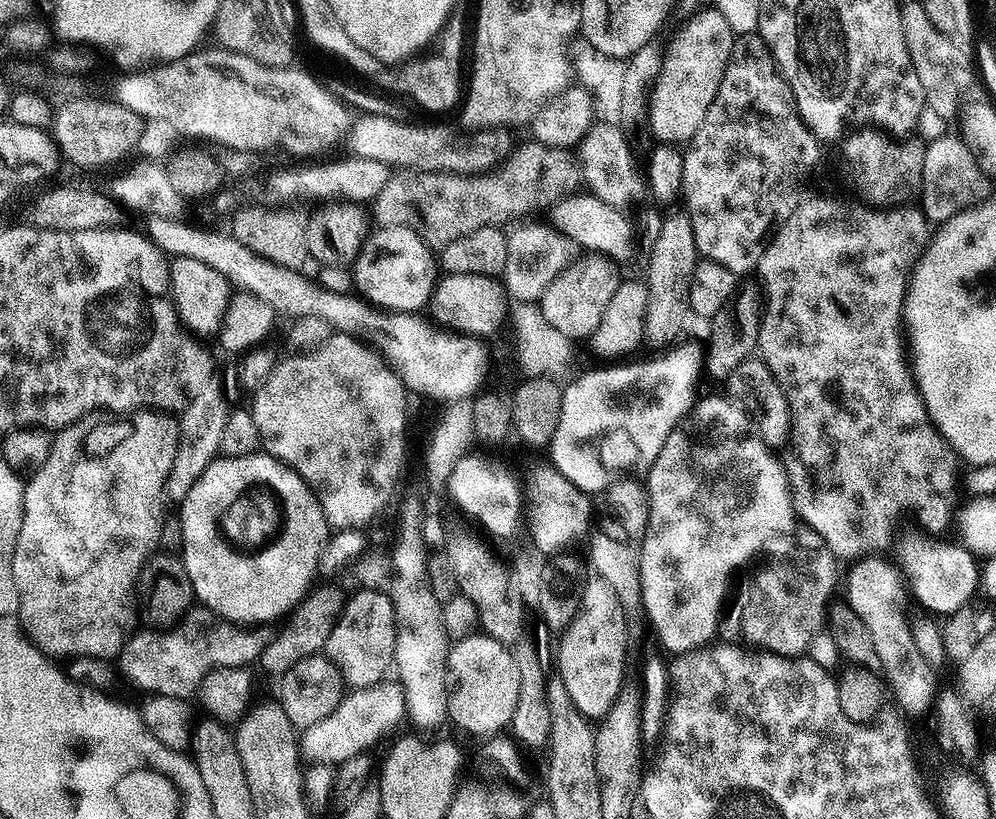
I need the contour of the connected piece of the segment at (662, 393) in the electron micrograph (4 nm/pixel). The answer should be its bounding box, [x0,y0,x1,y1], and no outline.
[550,342,705,493]

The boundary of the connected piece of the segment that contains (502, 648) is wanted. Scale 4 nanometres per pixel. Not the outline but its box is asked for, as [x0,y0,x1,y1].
[448,634,520,738]

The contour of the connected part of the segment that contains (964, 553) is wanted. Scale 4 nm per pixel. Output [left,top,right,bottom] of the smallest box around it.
[897,530,980,616]

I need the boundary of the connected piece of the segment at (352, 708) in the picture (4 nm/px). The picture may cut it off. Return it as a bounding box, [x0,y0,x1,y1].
[298,680,407,765]

